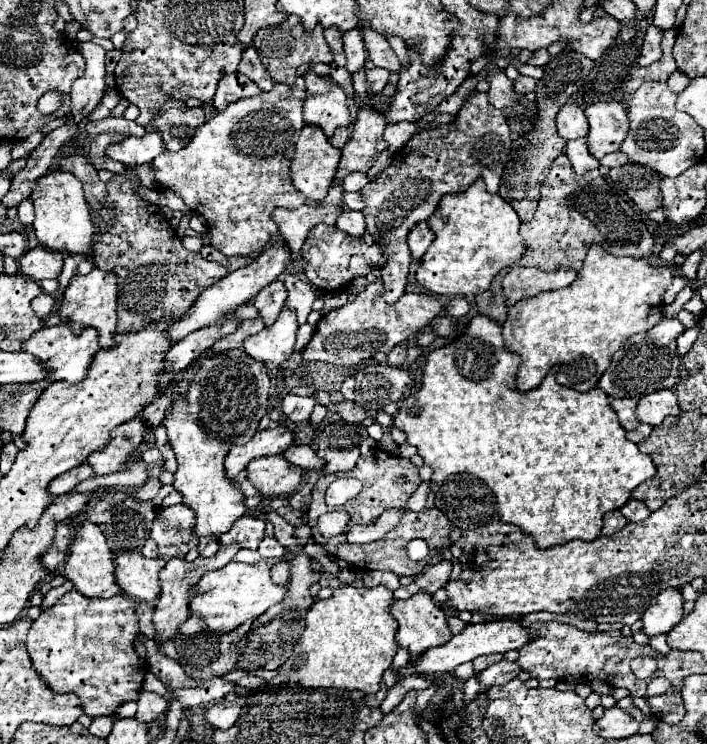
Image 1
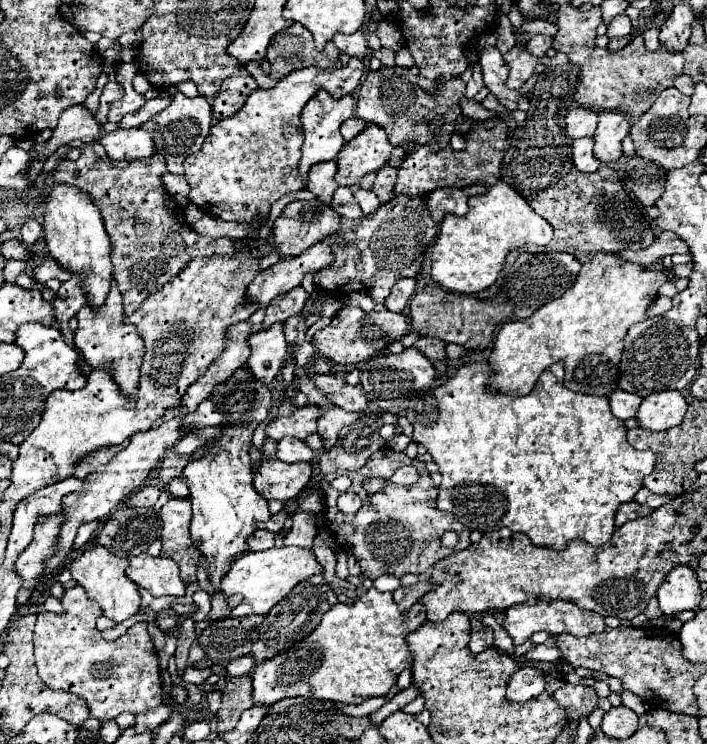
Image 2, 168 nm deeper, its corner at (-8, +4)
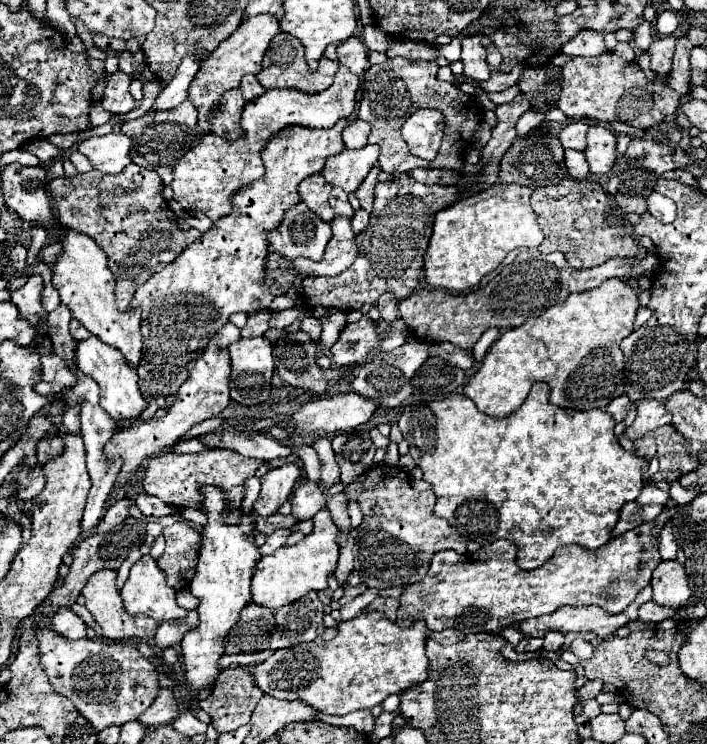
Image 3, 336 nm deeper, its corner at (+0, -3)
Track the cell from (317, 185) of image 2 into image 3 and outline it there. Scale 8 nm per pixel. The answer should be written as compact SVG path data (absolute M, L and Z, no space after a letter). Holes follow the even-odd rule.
M314 174L304 178L304 182L300 182L300 198L302 202L306 202L306 206L316 212L320 218L324 218L326 222L330 222L334 218L334 210L328 204L328 194L330 194L332 186L328 182L324 182L322 174Z

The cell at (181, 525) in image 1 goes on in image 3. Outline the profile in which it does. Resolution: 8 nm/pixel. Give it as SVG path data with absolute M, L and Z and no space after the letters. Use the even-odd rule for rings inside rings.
M176 522L164 528L166 550L158 558L160 570L166 574L166 582L174 590L186 590L188 582L196 572L196 546L200 532L184 522Z

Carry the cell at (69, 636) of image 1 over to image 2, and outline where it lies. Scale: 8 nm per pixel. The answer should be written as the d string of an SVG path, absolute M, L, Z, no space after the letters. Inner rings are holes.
M80 585L66 589L66 593L60 601L62 601L66 613L64 615L46 613L46 611L40 613L36 631L34 631L34 655L36 655L38 675L42 677L42 681L52 689L68 691L68 693L82 697L90 709L90 713L102 723L114 719L118 713L124 713L124 711L136 715L136 713L158 707L162 703L160 665L158 665L158 655L156 655L154 643L148 635L146 625L138 633L134 629L130 629L126 635L122 635L116 641L104 641L100 631L96 629L96 619L102 615L102 611L94 601L88 599L86 591Z

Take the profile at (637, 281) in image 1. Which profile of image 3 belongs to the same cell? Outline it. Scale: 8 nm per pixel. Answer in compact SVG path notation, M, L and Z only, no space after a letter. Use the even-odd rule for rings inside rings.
M610 278L598 288L570 294L562 304L548 308L542 316L528 318L522 326L506 330L486 352L480 370L470 378L464 394L478 406L480 412L496 418L514 412L526 400L528 390L534 382L546 382L550 386L550 402L556 406L574 410L606 408L608 402L624 392L624 360L618 344L634 330L634 316L640 306L638 294L638 286L632 286L622 278Z

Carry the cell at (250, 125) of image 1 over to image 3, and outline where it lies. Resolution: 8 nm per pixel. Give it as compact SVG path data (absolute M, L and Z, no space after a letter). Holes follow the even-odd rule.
M346 66L334 76L330 88L320 94L306 94L296 88L272 88L266 94L254 98L244 106L244 114L240 120L242 136L238 140L228 140L218 134L204 134L202 140L174 166L172 174L172 190L174 200L186 212L202 212L212 222L218 222L222 216L232 212L232 198L240 186L262 178L264 166L260 160L262 146L268 144L284 126L302 124L310 128L332 128L340 118L348 118L356 106L356 90L358 90L358 76L352 74Z

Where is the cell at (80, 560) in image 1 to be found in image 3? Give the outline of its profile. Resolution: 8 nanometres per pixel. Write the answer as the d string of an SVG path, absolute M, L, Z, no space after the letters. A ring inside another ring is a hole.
M98 570L96 574L92 574L86 582L86 586L82 588L82 596L86 600L86 608L92 614L94 622L100 626L102 636L108 640L126 640L126 638L140 638L140 640L148 640L156 634L156 622L146 618L146 616L130 616L124 610L124 602L116 590L116 572L112 570Z

